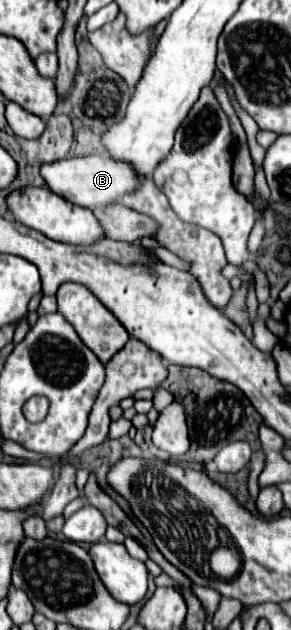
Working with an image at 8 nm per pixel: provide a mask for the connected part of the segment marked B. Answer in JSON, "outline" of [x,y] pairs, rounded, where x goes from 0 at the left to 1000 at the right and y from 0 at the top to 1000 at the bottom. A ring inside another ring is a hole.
{"outline":[[[333,244],[333,248],[292,248],[292,251],[230,251],[230,254],[196,254],[175,260],[141,263],[148,286],[175,305],[196,311],[292,330],[326,330],[326,327],[368,327],[381,321],[402,321],[423,308],[457,305],[485,283],[457,273],[457,267],[430,257],[395,257],[368,244]]]}

